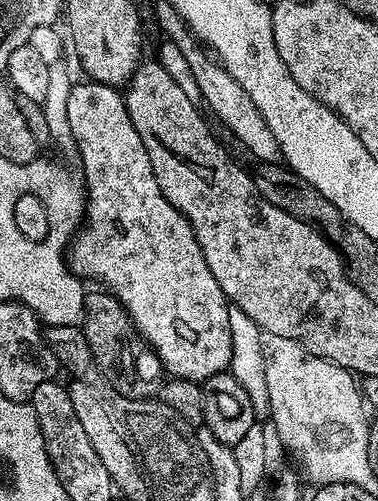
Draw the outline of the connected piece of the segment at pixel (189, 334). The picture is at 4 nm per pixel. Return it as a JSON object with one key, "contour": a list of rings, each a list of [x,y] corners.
{"contour":[[[82,80],[82,83],[71,85],[70,95],[68,96],[68,124],[72,128],[72,136],[78,154],[82,157],[80,170],[84,175],[84,185],[86,187],[86,213],[84,215],[84,225],[74,235],[68,247],[68,265],[70,271],[77,274],[83,280],[89,278],[99,278],[101,285],[109,293],[117,298],[118,303],[130,313],[130,319],[134,321],[134,329],[142,335],[145,343],[150,349],[155,350],[158,359],[162,361],[163,371],[170,378],[183,378],[184,380],[194,381],[199,384],[207,378],[216,376],[229,371],[230,361],[232,360],[232,328],[228,328],[228,299],[225,292],[216,284],[216,276],[212,276],[212,268],[208,268],[208,260],[204,260],[204,252],[188,224],[188,220],[160,192],[160,184],[156,184],[156,176],[152,172],[152,164],[148,160],[148,152],[144,148],[144,140],[140,140],[140,132],[132,124],[128,116],[126,99],[115,87],[105,86],[103,82],[93,80]]]}

